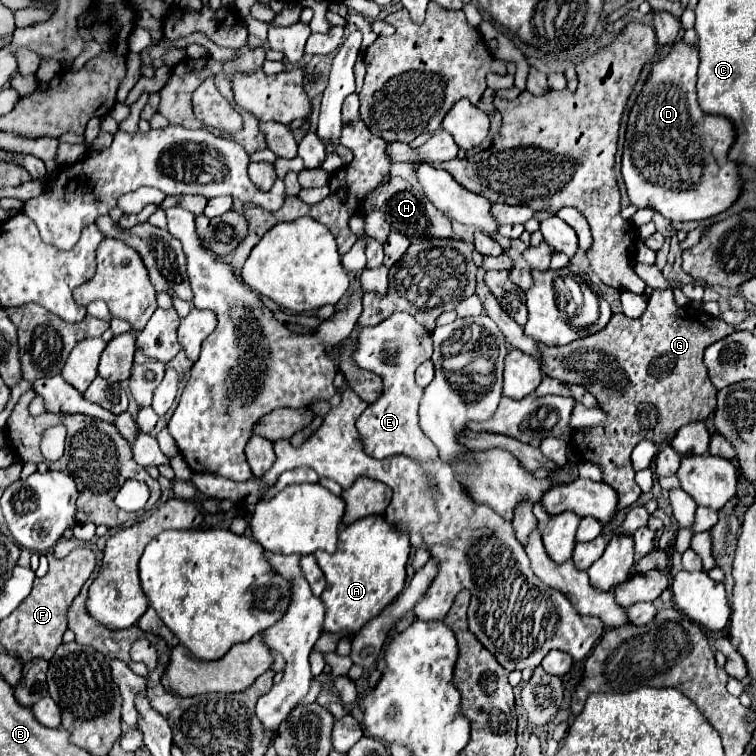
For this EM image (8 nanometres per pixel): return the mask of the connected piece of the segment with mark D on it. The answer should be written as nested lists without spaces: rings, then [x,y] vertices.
[[[683,41],[675,43],[665,59],[653,63],[653,71],[629,113],[625,133],[623,179],[627,195],[637,209],[649,207],[669,221],[699,221],[713,217],[729,209],[741,193],[737,165],[727,159],[727,151],[733,143],[735,131],[729,119],[717,115],[703,115],[703,111],[699,111],[695,95],[697,65],[697,47],[687,47]]]

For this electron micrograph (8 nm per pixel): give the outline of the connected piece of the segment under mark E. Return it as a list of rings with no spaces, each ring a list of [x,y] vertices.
[[[395,313],[391,319],[375,327],[363,327],[359,337],[359,347],[355,351],[355,363],[361,369],[369,369],[383,379],[383,395],[371,403],[357,421],[357,429],[363,437],[365,451],[375,459],[385,459],[389,455],[405,455],[415,459],[419,465],[437,459],[435,445],[423,433],[419,425],[419,403],[423,397],[423,387],[415,383],[415,369],[423,363],[425,355],[431,355],[433,343],[431,333],[419,327],[415,319],[407,313]]]

